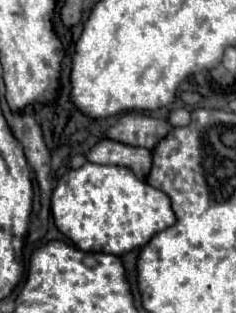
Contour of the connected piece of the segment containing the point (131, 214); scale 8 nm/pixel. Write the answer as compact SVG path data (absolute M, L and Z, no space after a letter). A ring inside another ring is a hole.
M86 162L82 168L68 170L58 180L52 192L52 216L54 216L56 228L66 238L70 238L80 250L104 252L104 254L114 254L114 256L122 256L134 248L142 248L144 244L148 244L148 240L156 232L162 232L176 222L176 216L172 216L170 200L168 196L164 196L164 192L138 180L128 168L102 166L102 164L92 164L92 162Z

